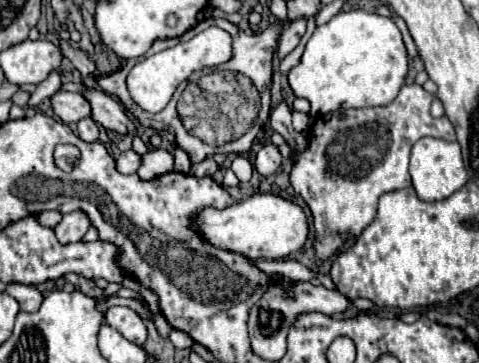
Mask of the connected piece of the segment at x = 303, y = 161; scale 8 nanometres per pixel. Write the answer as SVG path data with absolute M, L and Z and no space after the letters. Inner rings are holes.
M405 84L399 92L399 96L383 108L365 108L365 110L337 110L329 112L327 116L317 116L315 124L311 126L309 132L309 144L307 148L293 160L291 164L291 186L295 188L297 194L303 196L303 200L309 204L313 216L315 216L315 230L323 234L323 222L327 224L329 232L339 232L341 242L349 236L359 236L367 224L375 218L375 204L381 194L391 192L391 190L401 190L411 186L411 176L407 172L409 166L409 154L411 148L417 140L431 136L431 138L441 138L447 142L455 140L455 130L451 122L443 118L433 118L429 108L431 102L435 100L433 94L425 92L417 84Z

